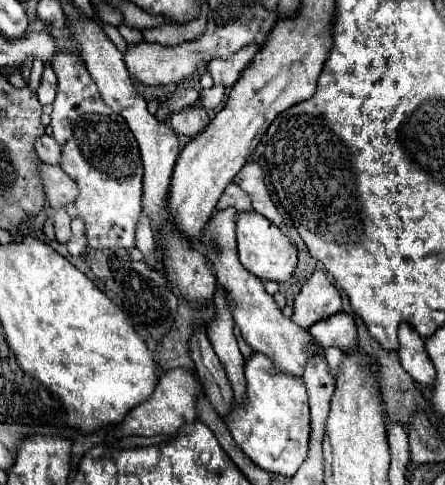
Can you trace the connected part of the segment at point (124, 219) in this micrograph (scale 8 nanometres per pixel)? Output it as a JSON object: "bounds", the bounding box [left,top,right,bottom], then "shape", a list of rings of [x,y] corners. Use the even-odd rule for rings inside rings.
{"bounds":[51,50,143,260],"shape":[[[59,50],[53,60],[53,70],[57,74],[57,98],[51,110],[51,128],[53,138],[61,146],[61,168],[65,174],[75,180],[79,186],[79,196],[75,200],[75,208],[79,218],[85,222],[85,238],[87,246],[81,252],[81,260],[85,260],[89,250],[105,250],[105,248],[135,248],[135,228],[141,218],[141,186],[143,186],[143,166],[137,140],[129,130],[123,116],[113,112],[103,100],[101,94],[85,68],[83,58],[77,52]]]}

